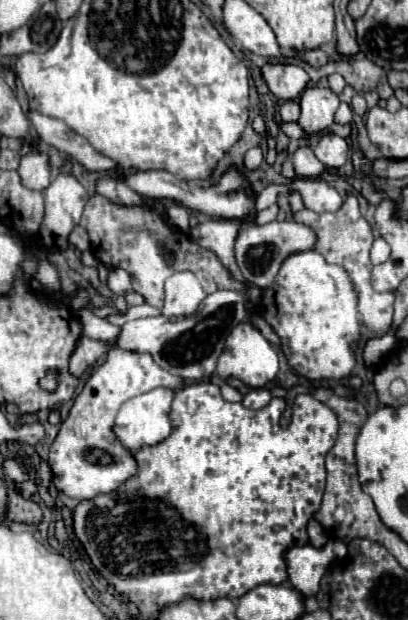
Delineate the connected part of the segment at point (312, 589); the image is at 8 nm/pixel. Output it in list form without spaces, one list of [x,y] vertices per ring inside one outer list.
[[[331,538],[323,548],[313,546],[295,546],[287,550],[285,560],[289,568],[289,582],[305,596],[315,596],[319,592],[319,580],[323,578],[327,566],[335,558],[343,558],[347,546],[339,538]]]

